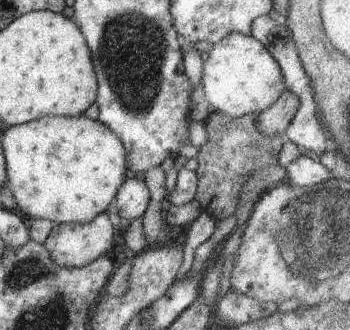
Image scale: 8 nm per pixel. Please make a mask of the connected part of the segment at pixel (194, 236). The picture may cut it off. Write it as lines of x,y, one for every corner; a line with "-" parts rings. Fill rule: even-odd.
203,212
192,224
189,229
183,233
184,259
180,271
178,271
177,279
187,275
192,267
195,258
195,252
201,243
208,240
215,230
216,220
212,215

